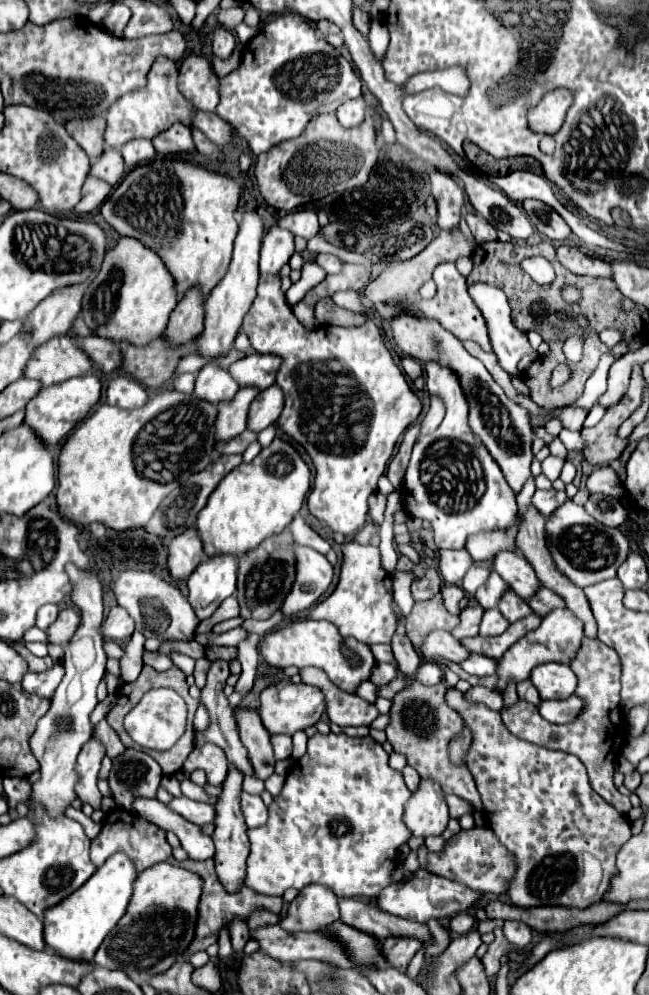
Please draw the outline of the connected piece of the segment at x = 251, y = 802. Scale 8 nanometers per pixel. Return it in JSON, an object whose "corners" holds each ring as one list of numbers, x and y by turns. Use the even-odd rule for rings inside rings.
{"corners":[[242,792,240,794,240,808,242,808,242,816,244,816,244,822,248,828,258,828,258,826,266,824,268,808,260,796,252,796,252,794]]}

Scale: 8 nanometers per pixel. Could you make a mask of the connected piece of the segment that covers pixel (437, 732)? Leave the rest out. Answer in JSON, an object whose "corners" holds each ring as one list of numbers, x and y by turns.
{"corners":[[418,682,404,688,400,694,394,696,394,704,390,710,390,724,386,728,388,742,392,744,394,752,406,756,406,762,424,778,432,780,442,786,446,794,456,794,458,798,466,800,472,810,482,810,482,800,476,790,474,778,466,764,454,764,450,760,448,748,454,738,462,734,464,722,446,702,444,702,446,686,440,682,436,686,422,686]]}

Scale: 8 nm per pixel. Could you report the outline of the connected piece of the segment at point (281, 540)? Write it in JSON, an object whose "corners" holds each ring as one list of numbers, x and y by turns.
{"corners":[[282,532,278,536,266,538,256,550,246,552,240,556,238,566,238,584,236,584,236,598,240,602,240,618,254,618,254,620,268,620,286,598,290,584,294,582,294,552,292,552,290,532]]}

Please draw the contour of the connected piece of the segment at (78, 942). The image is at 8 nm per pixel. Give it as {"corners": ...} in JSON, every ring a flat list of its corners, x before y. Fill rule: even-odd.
{"corners":[[126,854,110,856,104,862,104,866,100,866,94,872,94,876,82,888,78,888,78,892,74,892,74,896,68,896,68,900,56,904,56,908,46,908,44,912,46,946,64,958,90,962,94,952,106,938,106,934,124,916,136,874,138,872,134,870,134,864]]}

